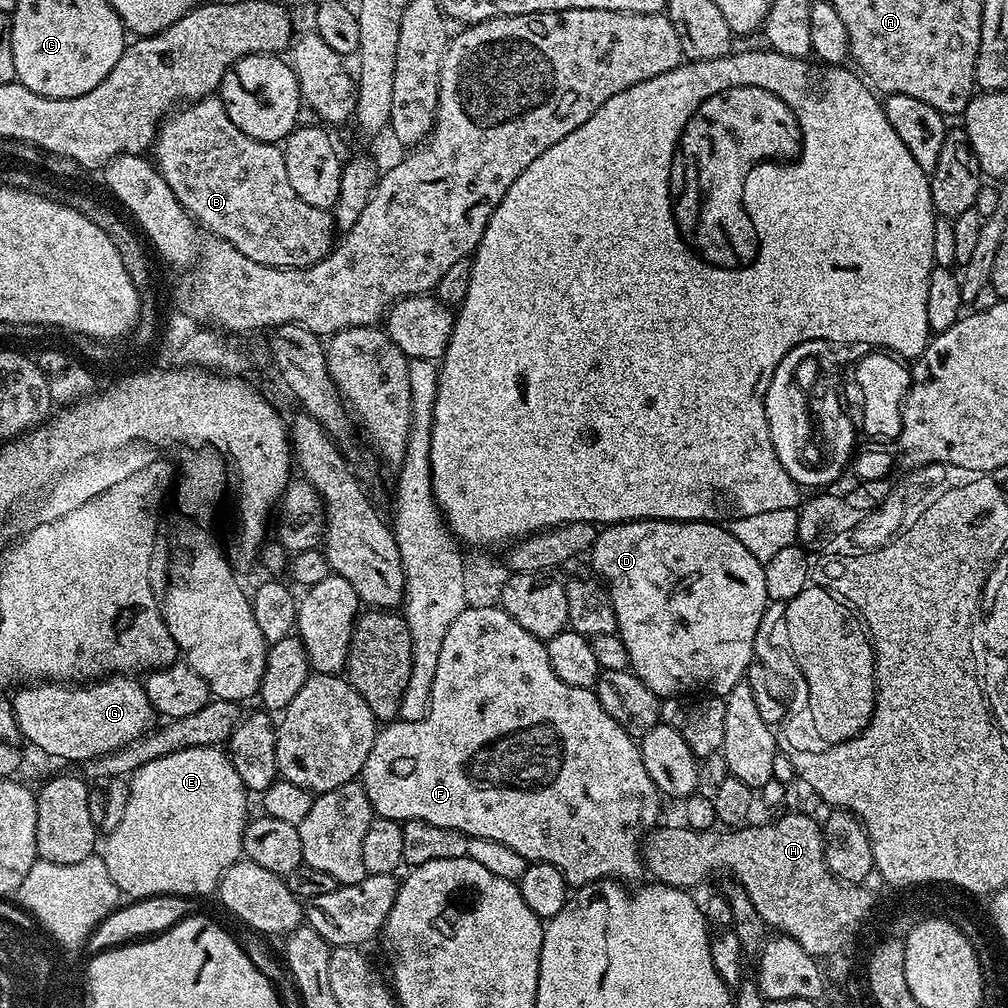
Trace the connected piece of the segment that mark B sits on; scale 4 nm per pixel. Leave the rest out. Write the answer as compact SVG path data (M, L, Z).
M219 95L203 96L201 100L185 103L165 116L160 121L160 127L156 129L155 152L154 163L157 170L162 174L166 186L170 186L170 190L174 190L174 198L178 198L178 202L187 210L188 215L196 221L201 229L209 228L215 239L230 242L230 246L234 246L234 250L246 254L246 258L252 259L253 262L258 262L262 266L274 266L275 268L308 268L311 264L317 264L332 251L334 247L332 235L337 235L338 232L333 213L329 209L319 208L304 202L298 194L292 192L289 175L286 174L286 158L284 157L283 147L280 144L271 144L270 142L258 142L254 138L250 138L250 134L242 134L242 130L238 130L238 126L234 126L234 122L230 122L230 118L226 114L226 106L220 100Z

